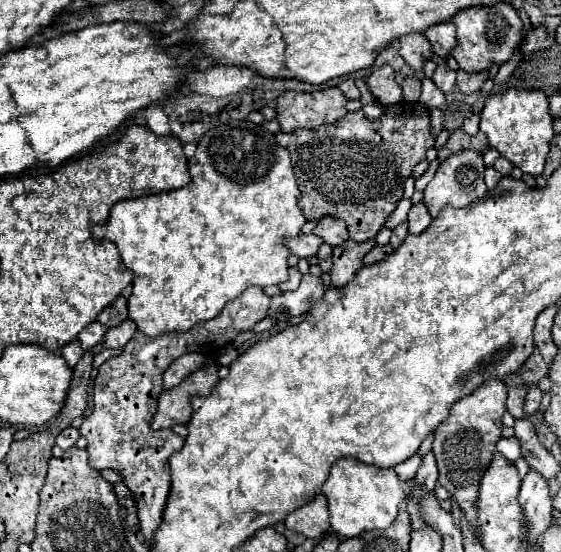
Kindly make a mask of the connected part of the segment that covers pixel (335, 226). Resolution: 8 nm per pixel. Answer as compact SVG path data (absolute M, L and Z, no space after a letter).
M324 217L322 221L316 223L312 233L320 235L324 239L324 243L328 243L330 247L338 247L348 239L346 223L342 219L336 219L336 217Z

